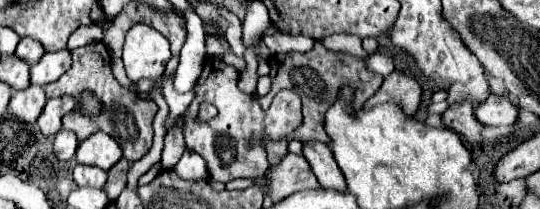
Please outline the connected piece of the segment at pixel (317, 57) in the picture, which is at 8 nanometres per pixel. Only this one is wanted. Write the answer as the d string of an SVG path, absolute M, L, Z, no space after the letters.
M317 41L315 47L307 53L291 51L285 55L277 55L269 61L269 65L271 65L273 85L265 97L259 97L259 105L263 109L267 109L271 105L271 95L277 95L281 89L291 89L291 91L299 93L299 97L303 101L303 125L291 135L291 139L299 139L303 143L321 141L325 145L331 145L331 137L327 137L327 131L325 131L325 113L337 101L341 87L353 89L351 107L357 111L363 107L363 103L371 95L375 95L379 91L379 87L383 83L383 77L379 79L379 75L369 73L359 57L351 57L347 53L333 53L333 51L325 49L321 45L321 41Z

